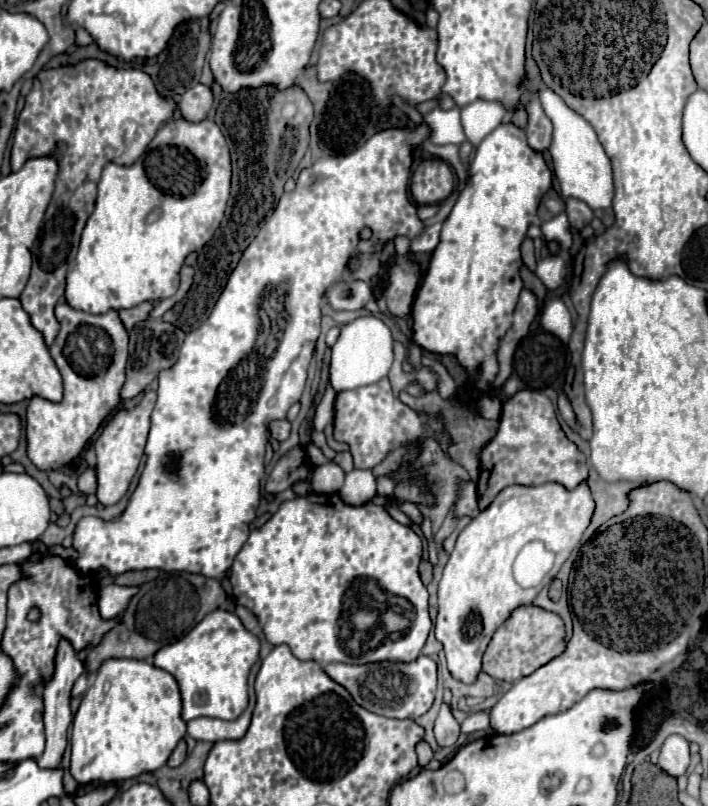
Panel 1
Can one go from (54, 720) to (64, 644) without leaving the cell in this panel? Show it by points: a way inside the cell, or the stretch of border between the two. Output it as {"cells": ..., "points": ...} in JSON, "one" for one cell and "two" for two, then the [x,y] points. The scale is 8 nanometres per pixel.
{"cells":"one","points":[[51,699],[69,656]]}

